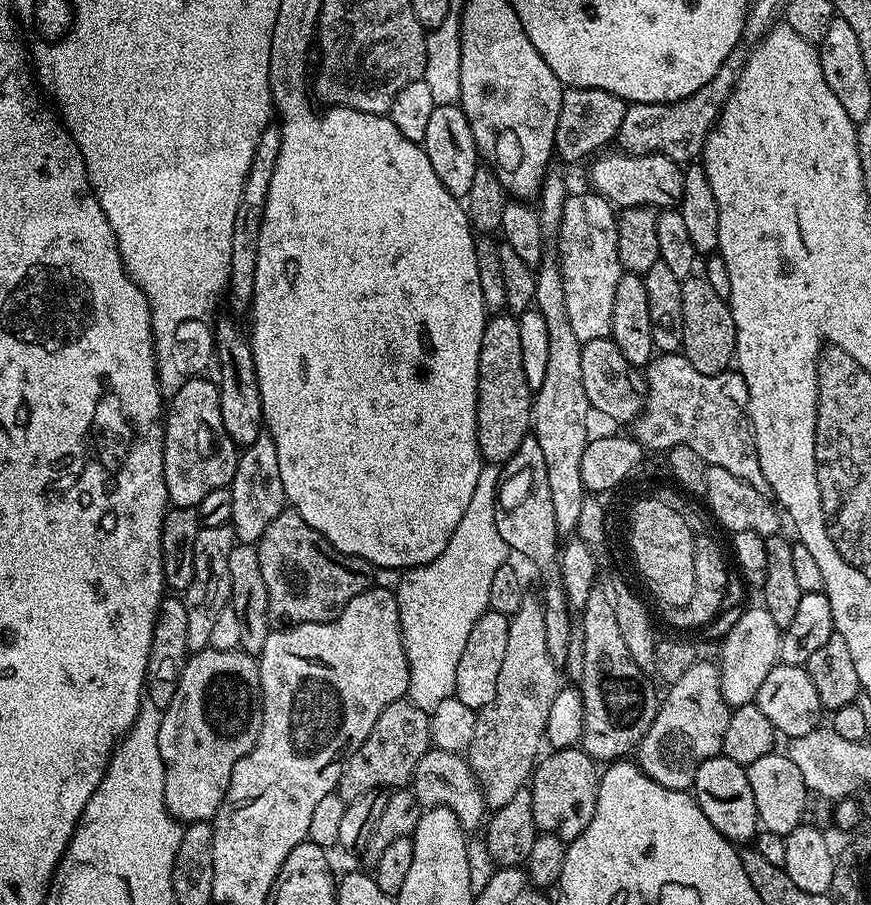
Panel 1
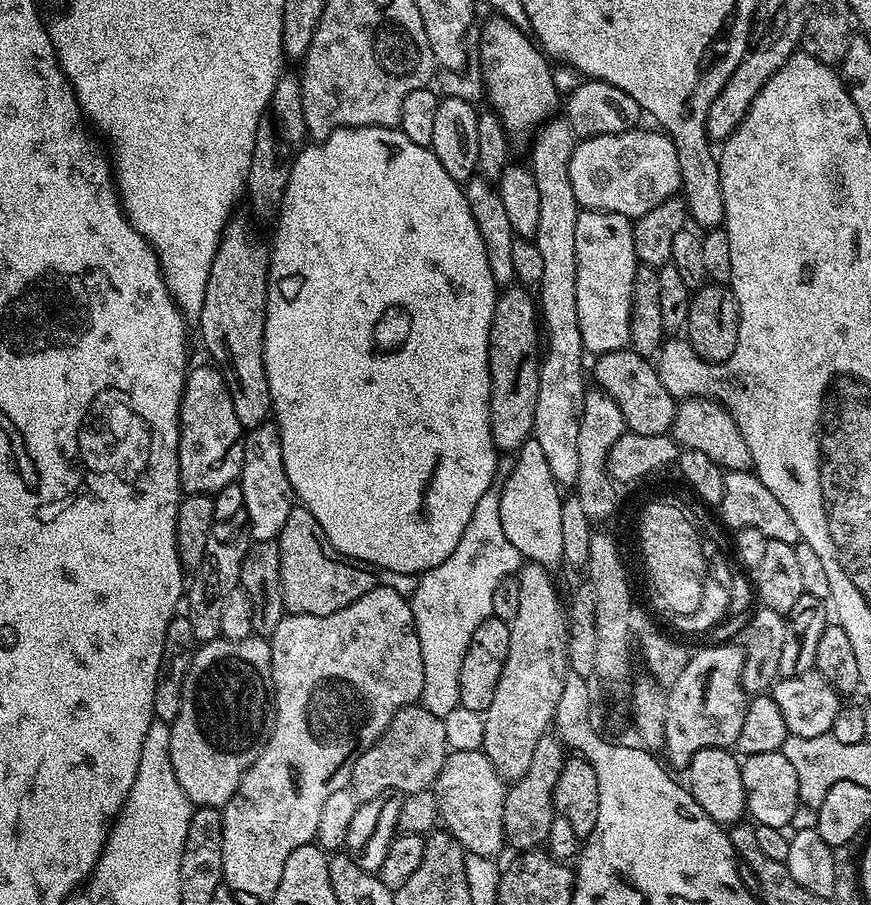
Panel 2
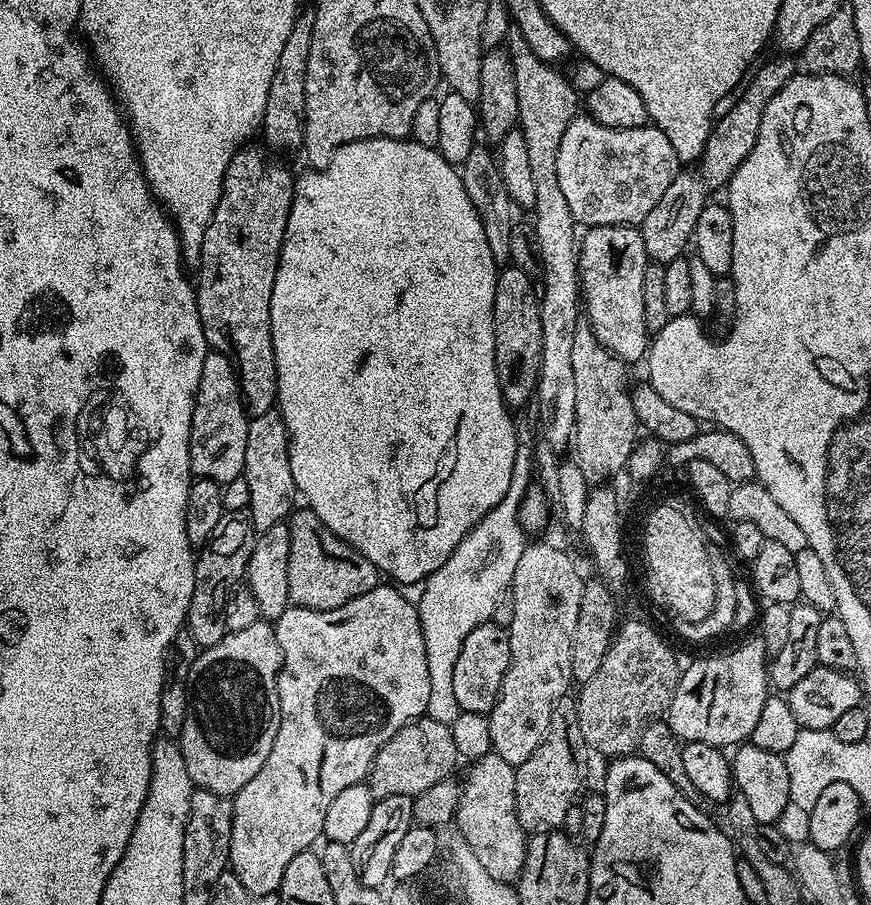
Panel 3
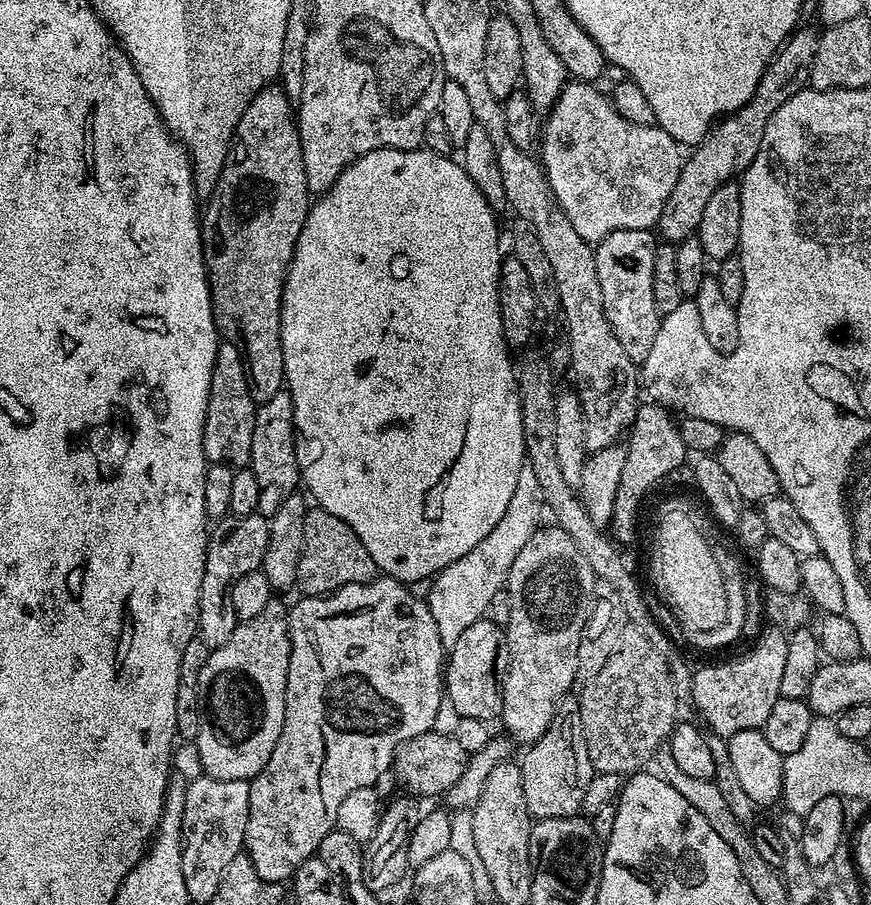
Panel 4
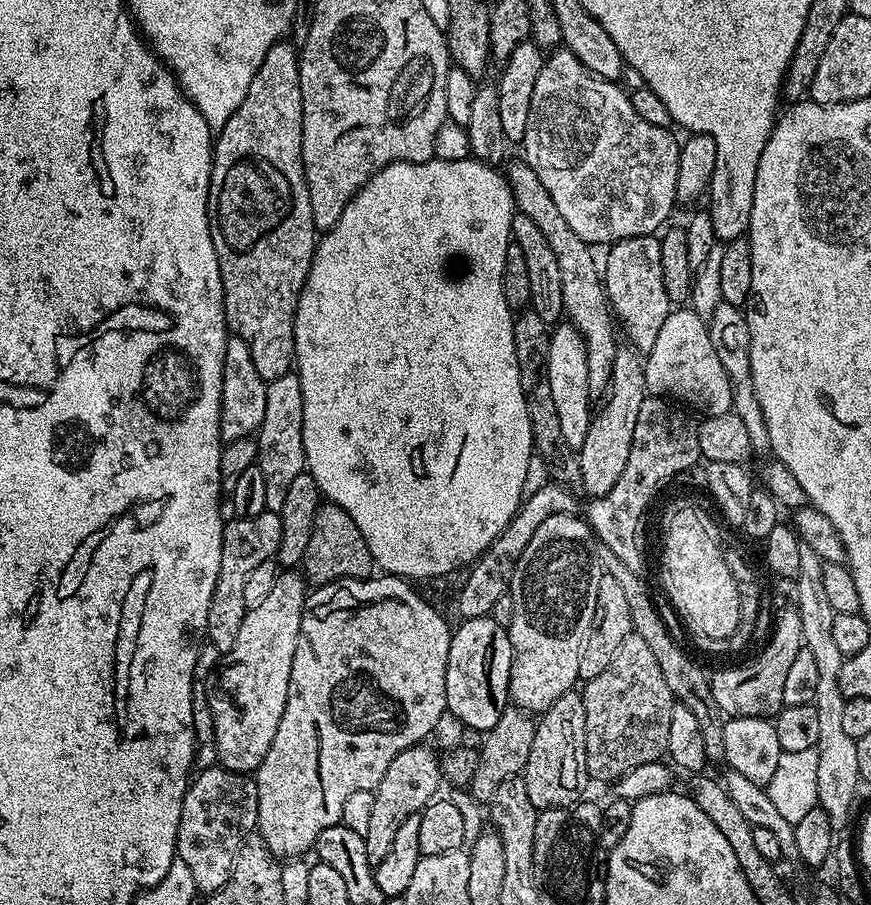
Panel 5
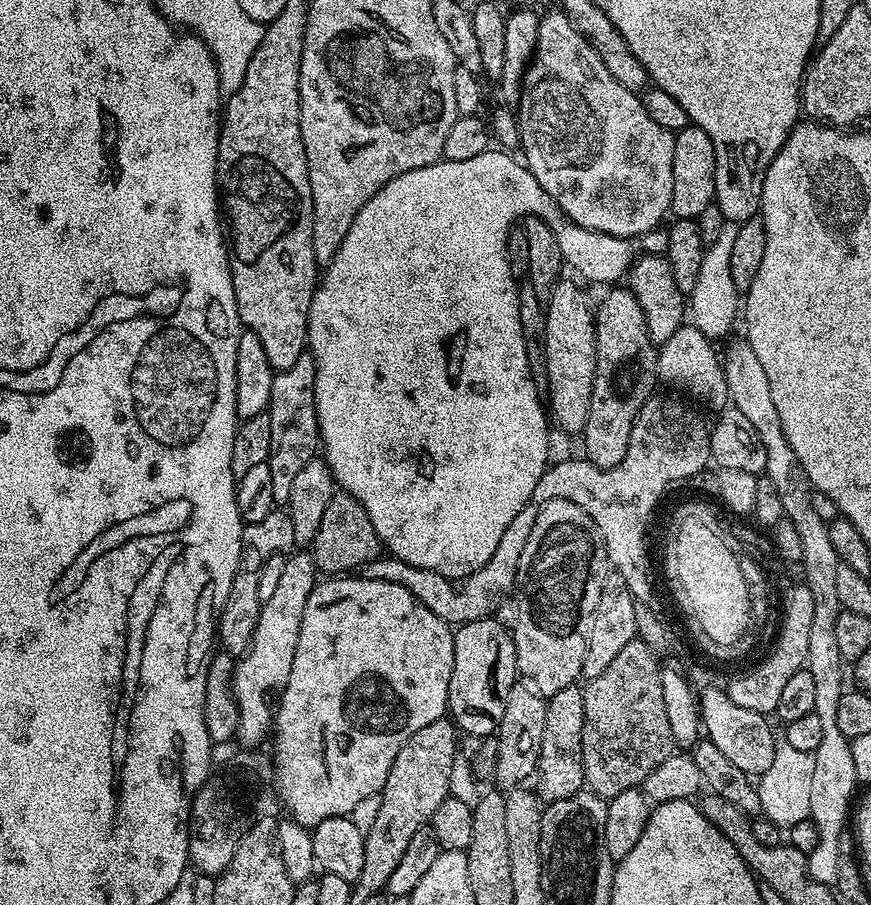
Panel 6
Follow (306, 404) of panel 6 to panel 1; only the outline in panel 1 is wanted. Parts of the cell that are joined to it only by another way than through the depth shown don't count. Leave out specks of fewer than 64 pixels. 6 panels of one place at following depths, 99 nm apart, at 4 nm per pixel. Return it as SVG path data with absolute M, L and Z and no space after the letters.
M262 434L254 438L254 442L243 445L230 487L234 494L232 535L239 543L257 545L262 534L266 534L266 526L286 511L282 474L278 471L278 446L274 446L274 438Z

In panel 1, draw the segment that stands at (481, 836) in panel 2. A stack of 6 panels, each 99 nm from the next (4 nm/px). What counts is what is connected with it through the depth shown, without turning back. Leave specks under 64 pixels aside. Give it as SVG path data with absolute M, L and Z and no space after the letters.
M429 747L428 753L421 758L414 770L410 790L418 798L421 809L449 808L458 818L465 833L475 833L472 831L485 823L484 792L480 789L480 781L476 779L467 759L461 753Z

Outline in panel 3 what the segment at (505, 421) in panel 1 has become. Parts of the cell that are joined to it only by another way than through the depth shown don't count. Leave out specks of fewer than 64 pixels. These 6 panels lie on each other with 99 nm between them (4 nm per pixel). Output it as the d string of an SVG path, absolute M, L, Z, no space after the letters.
M513 266L499 269L494 294L494 354L500 389L509 409L517 410L536 395L536 383L540 377L542 362L542 318L540 317L540 293L532 285L533 277Z

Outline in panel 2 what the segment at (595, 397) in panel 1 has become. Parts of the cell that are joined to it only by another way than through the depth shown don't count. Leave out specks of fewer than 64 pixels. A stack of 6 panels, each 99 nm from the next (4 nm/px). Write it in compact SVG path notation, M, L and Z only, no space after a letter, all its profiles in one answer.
M623 348L601 352L595 360L595 383L617 403L627 424L627 431L640 435L662 435L671 429L678 400L670 395L666 386L662 386L660 376L656 373L656 365L649 357L639 356L636 352Z

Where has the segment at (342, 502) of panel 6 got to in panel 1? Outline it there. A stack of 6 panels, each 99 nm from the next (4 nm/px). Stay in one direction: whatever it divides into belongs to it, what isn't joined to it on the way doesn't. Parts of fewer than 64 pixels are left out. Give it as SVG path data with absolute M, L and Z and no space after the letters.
M286 510L266 526L266 534L262 534L260 543L256 545L258 550L258 562L262 565L262 576L266 581L266 594L268 595L268 618L277 629L293 628L299 624L310 622L330 622L346 610L350 598L365 592L373 587L374 569L362 558L347 556L345 552L339 552L332 543L314 526L306 526L306 522L297 512Z

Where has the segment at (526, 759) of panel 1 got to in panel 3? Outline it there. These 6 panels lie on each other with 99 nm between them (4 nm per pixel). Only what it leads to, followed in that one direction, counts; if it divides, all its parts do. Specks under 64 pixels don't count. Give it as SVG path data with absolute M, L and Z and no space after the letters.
M529 543L522 550L522 558L518 558L518 567L514 570L510 585L510 591L514 594L514 622L510 622L507 629L510 638L510 666L502 678L496 705L487 713L492 751L514 766L526 762L526 758L538 750L550 726L550 714L554 714L554 706L558 706L558 698L569 695L571 688L568 687L573 687L570 650L574 650L574 630L578 626L584 581L585 577L580 576L575 562L552 544Z

